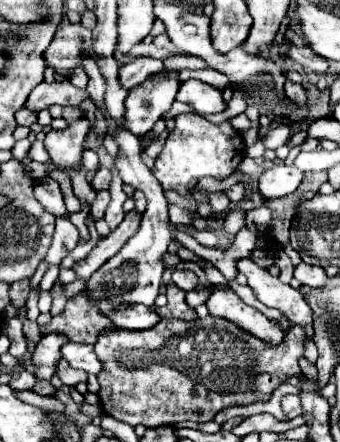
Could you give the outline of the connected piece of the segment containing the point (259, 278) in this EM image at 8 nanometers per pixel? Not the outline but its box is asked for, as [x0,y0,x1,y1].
[237,257,311,337]

